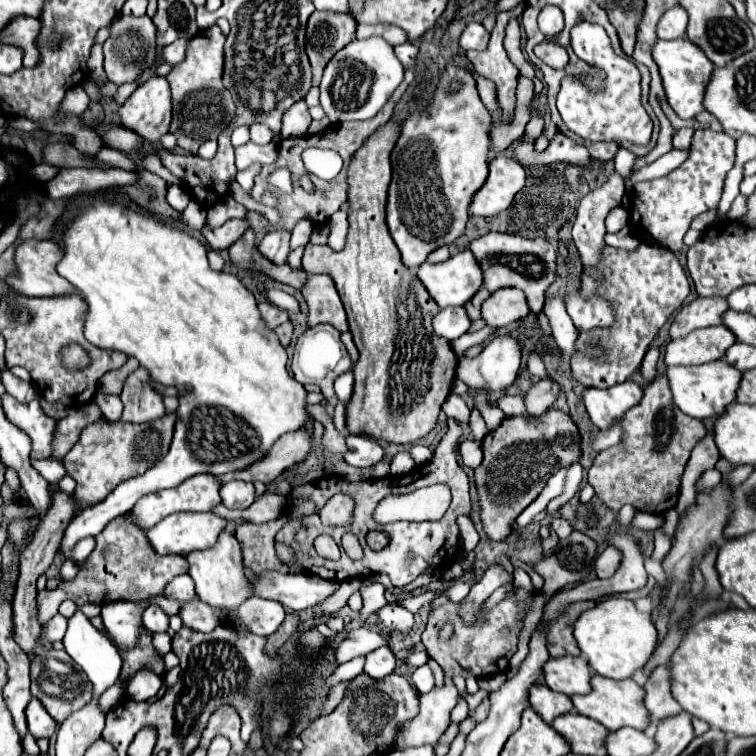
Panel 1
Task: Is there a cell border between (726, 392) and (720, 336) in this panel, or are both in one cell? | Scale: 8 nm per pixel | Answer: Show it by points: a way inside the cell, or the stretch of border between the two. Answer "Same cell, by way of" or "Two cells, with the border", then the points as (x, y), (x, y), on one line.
Two cells, with the border (668, 366), (700, 365), (707, 364), (708, 362), (713, 362), (714, 360), (724, 359)

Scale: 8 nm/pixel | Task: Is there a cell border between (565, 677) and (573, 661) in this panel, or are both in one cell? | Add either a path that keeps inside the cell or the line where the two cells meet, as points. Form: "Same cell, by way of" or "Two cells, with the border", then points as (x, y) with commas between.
Same cell, by way of (564, 667)

